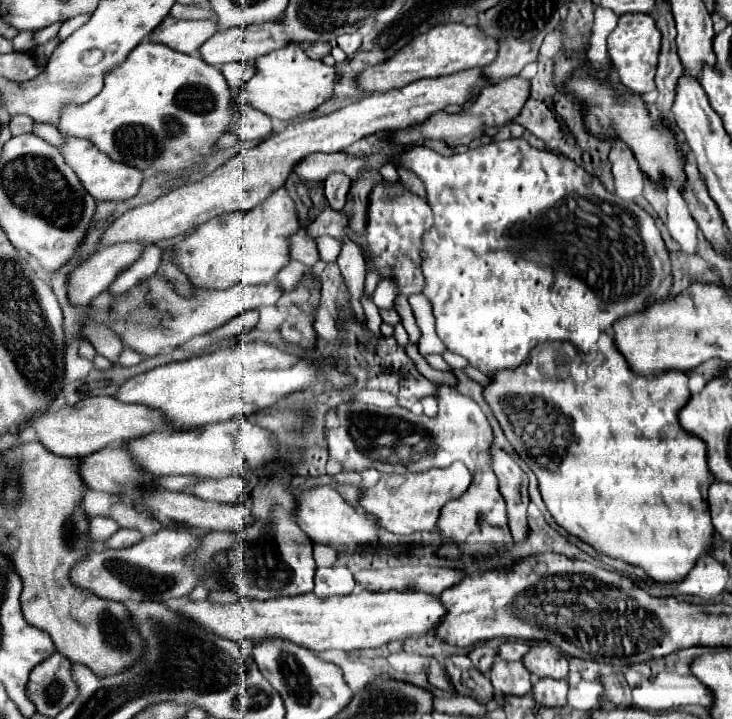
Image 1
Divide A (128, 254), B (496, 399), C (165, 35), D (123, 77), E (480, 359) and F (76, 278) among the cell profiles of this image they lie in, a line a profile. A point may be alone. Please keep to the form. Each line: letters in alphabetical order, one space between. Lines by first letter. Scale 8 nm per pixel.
A F
B
C
D
E

